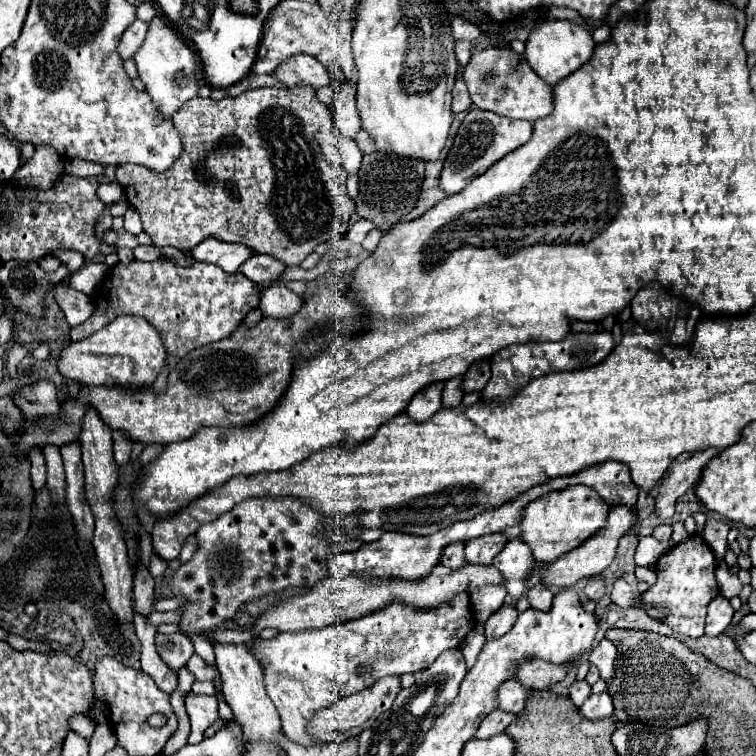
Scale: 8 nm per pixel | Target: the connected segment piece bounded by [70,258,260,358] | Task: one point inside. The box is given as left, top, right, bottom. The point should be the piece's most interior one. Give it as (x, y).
(193, 306)

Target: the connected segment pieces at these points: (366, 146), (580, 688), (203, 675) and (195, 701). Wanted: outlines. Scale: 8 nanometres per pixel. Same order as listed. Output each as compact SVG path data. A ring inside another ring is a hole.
M360 130L358 138L356 138L356 144L358 144L358 148L360 148L364 154L370 154L370 152L374 152L374 150L376 150L372 136L368 136L364 130Z
M574 680L570 686L570 700L580 706L588 696L590 696L590 684L586 680Z
M194 654L194 656L188 660L186 666L188 666L188 670L196 676L196 680L216 680L216 678L220 678L218 668L206 664L198 654Z
M188 694L184 702L186 702L186 710L192 724L188 744L198 744L204 738L204 730L218 718L218 700L216 696Z

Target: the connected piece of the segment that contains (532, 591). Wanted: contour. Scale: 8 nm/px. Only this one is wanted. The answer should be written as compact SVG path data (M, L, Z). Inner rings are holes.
M536 584L532 588L528 588L526 592L528 600L530 600L530 606L532 608L538 608L538 610L550 610L550 602L552 602L552 596L554 596L554 590L548 588L548 586L542 586L542 584Z

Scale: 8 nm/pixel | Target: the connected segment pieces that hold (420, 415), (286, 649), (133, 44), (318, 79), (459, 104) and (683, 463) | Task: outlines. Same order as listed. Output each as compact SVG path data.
M436 382L424 390L420 390L412 402L406 406L406 414L414 420L428 420L442 408L442 388L444 382Z
M458 594L454 604L420 610L392 600L382 610L370 612L358 620L306 632L284 632L272 640L258 640L252 644L252 652L260 658L264 668L264 684L280 714L284 734L296 744L312 746L314 742L306 734L306 722L316 710L370 688L372 682L382 676L402 676L428 668L440 652L460 646L474 624L476 620L468 594Z
M136 18L136 20L124 30L124 34L120 36L118 54L120 54L122 58L132 58L132 52L136 52L136 48L140 48L140 42L144 42L144 34L146 34L146 32L148 32L148 24Z
M294 54L286 58L274 72L274 76L288 88L296 84L310 84L314 88L322 88L330 84L326 68L312 56Z
M458 78L456 84L454 84L454 90L452 90L452 110L454 112L464 112L472 106L472 100L468 98L468 90L464 86L464 80Z
M704 450L704 452L696 452L696 454L682 454L680 458L676 458L676 462L672 462L672 466L668 468L662 484L660 484L660 492L656 498L656 516L658 518L672 518L674 516L674 504L676 500L688 490L694 488L702 468L718 454L718 450Z

